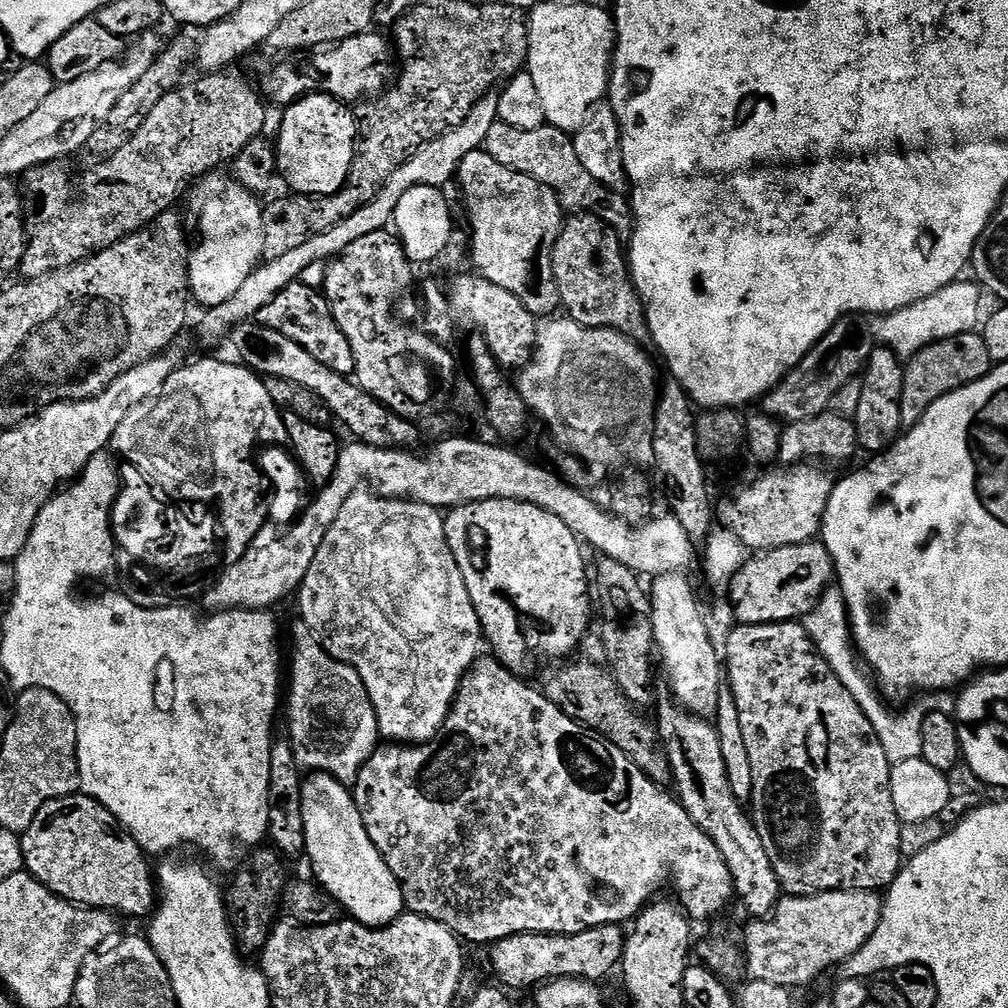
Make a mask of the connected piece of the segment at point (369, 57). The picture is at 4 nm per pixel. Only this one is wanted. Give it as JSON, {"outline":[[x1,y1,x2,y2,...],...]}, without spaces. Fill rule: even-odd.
{"outline":[[369,30,351,36,345,40,339,40,336,44,323,44,317,48,309,48,303,52,293,52,285,55,281,64,276,64,264,76,264,88,262,92,269,101,272,100,279,106,287,106,295,100,301,100,304,96,333,96,335,100,345,102,363,101,365,98,375,97,377,94,385,91,393,83,394,77,397,75,397,65,392,65,394,61,394,48,391,43,388,44,379,36,379,31]]}

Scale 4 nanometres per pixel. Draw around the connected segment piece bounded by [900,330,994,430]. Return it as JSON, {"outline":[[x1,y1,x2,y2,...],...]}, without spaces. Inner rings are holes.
{"outline":[[976,330,939,340,923,348,917,356,907,361,904,369,901,429,907,430,915,426,935,400,970,382,978,382,978,378,992,371,993,367,990,350,986,350,984,337]]}

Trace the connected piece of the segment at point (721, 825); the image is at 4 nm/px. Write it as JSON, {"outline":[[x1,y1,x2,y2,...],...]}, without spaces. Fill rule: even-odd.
{"outline":[[665,698,660,704,658,735,664,751,668,753,672,780,676,784,675,795,690,818,694,818,697,826,722,852,732,875,735,899,744,903,749,917,767,917,782,898,778,874,774,874,774,866,770,866,766,846,762,846,762,838,758,838,751,815,745,805,734,798,734,790,730,790,730,782,726,782,726,762,722,762,722,746,718,742,715,723,702,716,693,716,679,704]]}

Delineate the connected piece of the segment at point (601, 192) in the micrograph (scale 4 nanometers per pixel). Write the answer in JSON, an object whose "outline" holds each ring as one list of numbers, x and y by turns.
{"outline":[[496,123,490,126,490,134,486,134,483,151,494,158,494,162,502,162,510,170,527,172,538,182,542,182,560,197,561,205,572,214,592,214,599,216,605,222,616,222,620,215,625,215,626,200,613,189,600,184,578,162,576,145,569,133,551,126,538,130,518,130,518,126,506,126]]}

